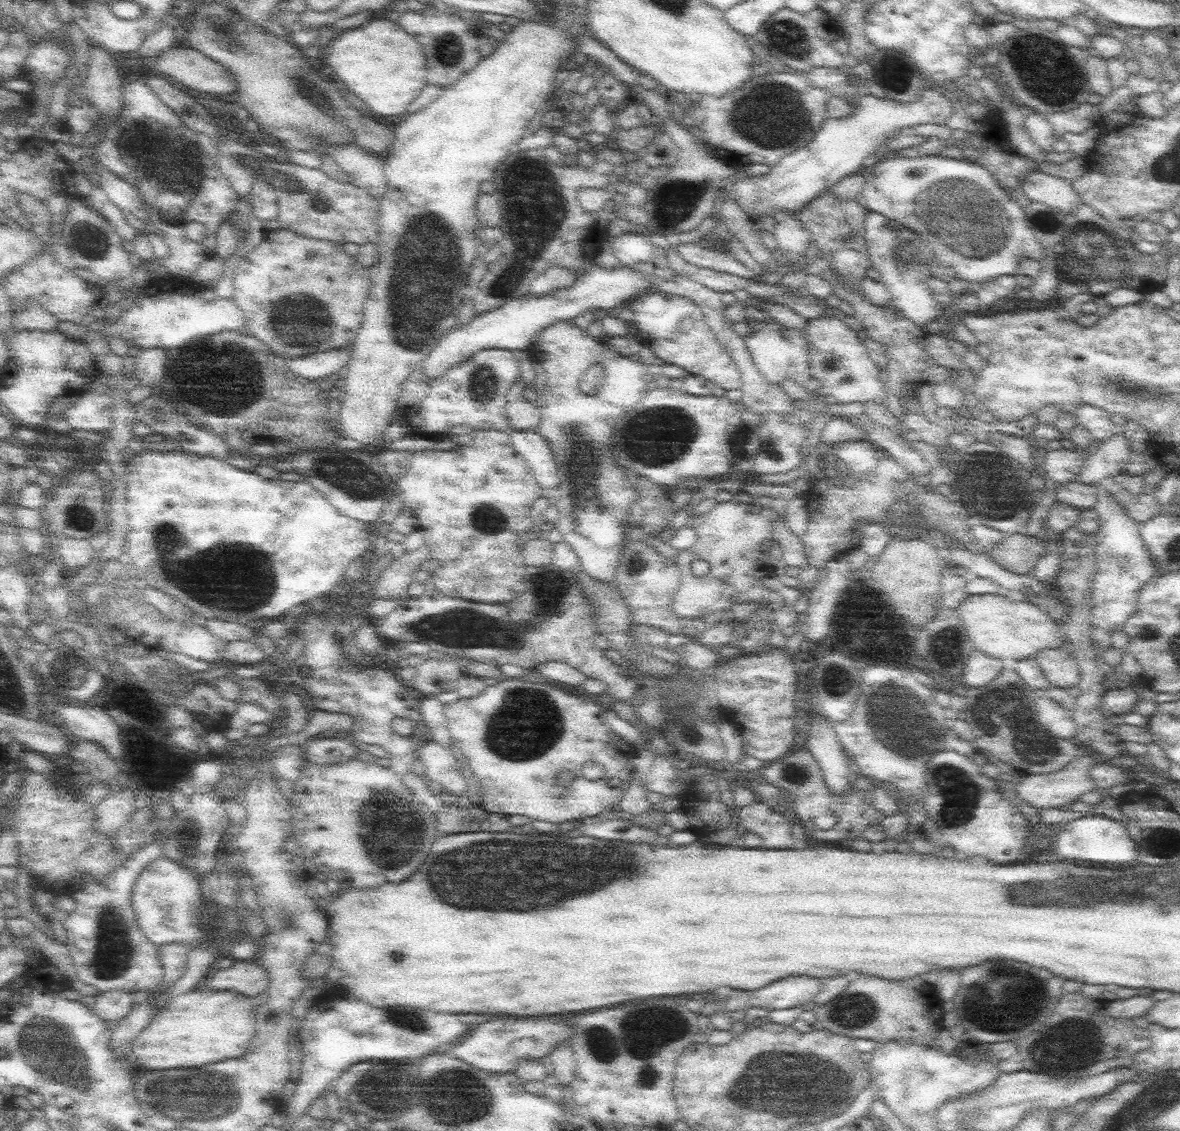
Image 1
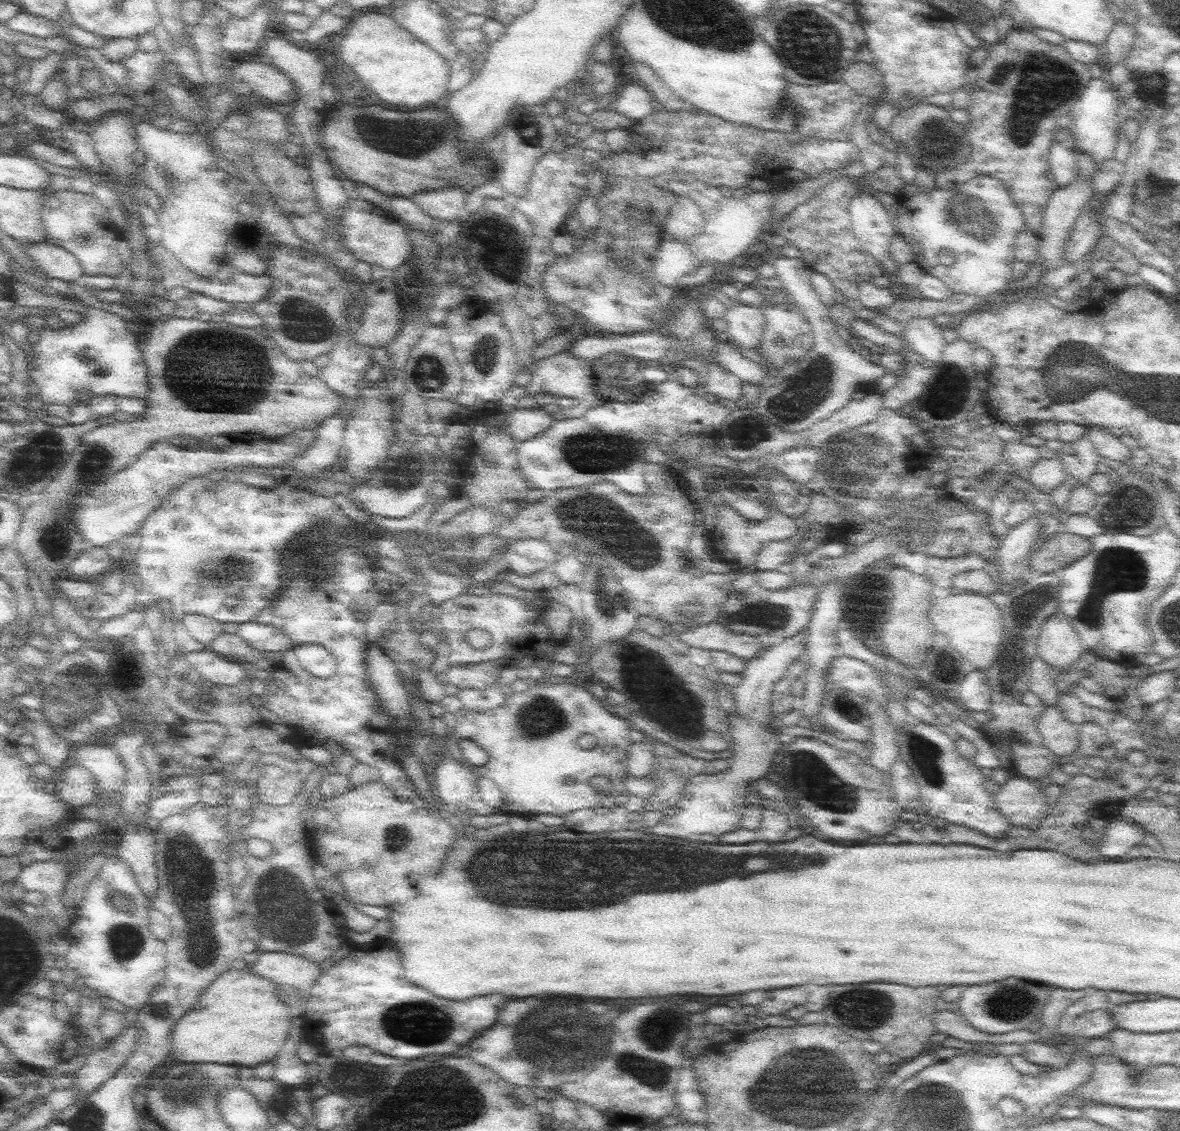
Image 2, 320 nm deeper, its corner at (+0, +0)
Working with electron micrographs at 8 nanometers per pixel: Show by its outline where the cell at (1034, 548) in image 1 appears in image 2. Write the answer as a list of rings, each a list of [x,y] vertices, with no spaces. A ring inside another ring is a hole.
[[[1067,531],[1058,532],[1044,545],[1037,546],[1030,556],[1029,567],[1034,570],[1035,575],[1061,571],[1086,556],[1090,549],[1092,549],[1090,539]]]

